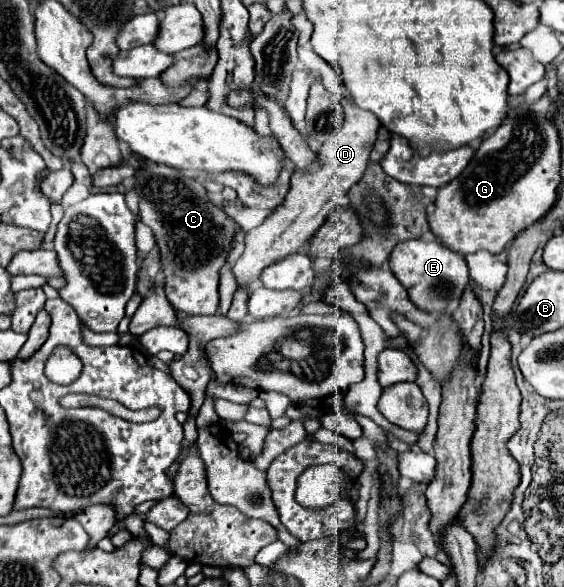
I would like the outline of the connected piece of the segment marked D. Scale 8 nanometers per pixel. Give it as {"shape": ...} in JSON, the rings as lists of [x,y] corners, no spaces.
{"shape":[[[342,98],[340,106],[344,108],[344,124],[342,124],[340,132],[332,134],[318,148],[318,158],[322,162],[322,168],[314,174],[294,172],[290,178],[290,190],[288,190],[284,202],[258,228],[246,232],[244,252],[232,268],[240,288],[250,290],[258,282],[264,268],[298,252],[300,246],[310,240],[310,236],[306,236],[306,234],[315,234],[322,226],[324,218],[334,208],[350,206],[348,190],[362,178],[362,174],[368,166],[368,156],[376,142],[380,120],[376,116],[372,116],[372,112],[358,108],[350,98]]]}

